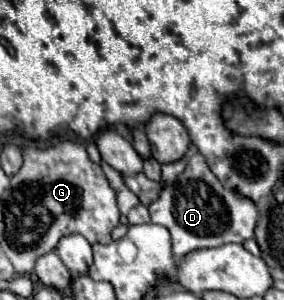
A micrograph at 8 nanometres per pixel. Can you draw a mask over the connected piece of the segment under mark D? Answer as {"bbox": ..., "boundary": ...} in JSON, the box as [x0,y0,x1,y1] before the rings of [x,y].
{"bbox":[149,153,257,261],"boundary":[[[193,153],[185,171],[177,181],[165,187],[157,201],[149,205],[151,221],[163,225],[171,233],[173,257],[179,261],[189,251],[219,247],[225,243],[245,243],[253,237],[257,225],[257,207],[251,199],[243,199],[233,191],[223,189],[219,179],[207,167],[207,161],[201,153]]]}

